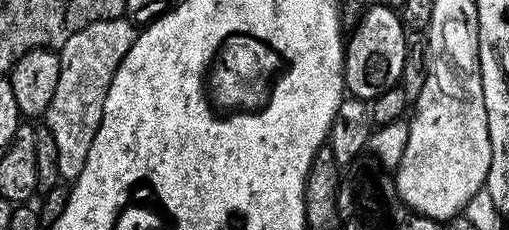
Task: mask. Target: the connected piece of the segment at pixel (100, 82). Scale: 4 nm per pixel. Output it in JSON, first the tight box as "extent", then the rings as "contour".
{"extent":[46,17,138,182],"contour":[[[126,17],[116,18],[114,20],[102,20],[95,21],[94,23],[87,25],[82,31],[75,32],[74,35],[66,41],[64,45],[59,48],[60,55],[60,74],[58,75],[58,91],[54,99],[50,99],[50,107],[46,114],[46,128],[54,135],[54,147],[58,147],[58,171],[61,178],[65,182],[75,182],[76,177],[82,171],[82,167],[86,167],[86,159],[90,155],[90,143],[94,143],[94,135],[98,135],[98,127],[102,123],[102,107],[106,107],[106,95],[110,91],[110,83],[114,79],[114,75],[118,71],[118,67],[122,63],[122,59],[129,53],[130,47],[136,42],[138,36],[137,28],[135,24]]]}

